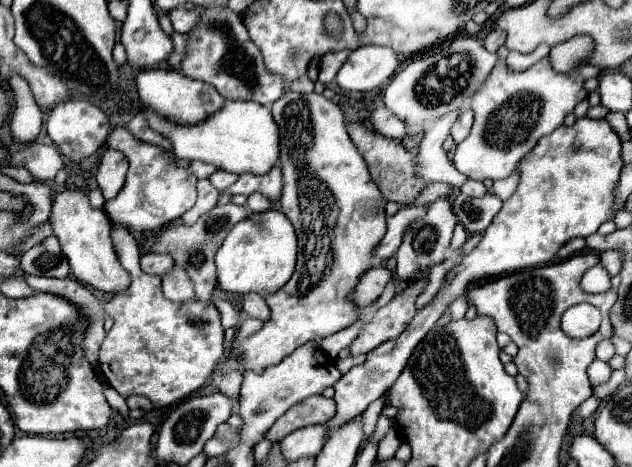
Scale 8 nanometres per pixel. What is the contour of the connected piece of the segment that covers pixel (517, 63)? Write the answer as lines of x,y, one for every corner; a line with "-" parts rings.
541,44
539,48
535,48
535,52
531,54
521,54
521,52
509,52
505,64
511,66
511,70
527,70
531,68
535,62
539,62
541,58
545,58
549,54
549,46

